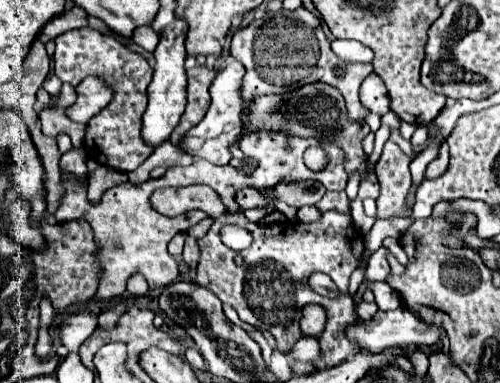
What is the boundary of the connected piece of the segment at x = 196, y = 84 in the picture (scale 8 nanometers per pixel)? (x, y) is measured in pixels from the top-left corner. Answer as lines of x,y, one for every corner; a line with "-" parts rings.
196,63
186,73
188,73
188,105
186,105
186,111
184,111
178,127
170,135
170,141
176,147
180,143
180,137
184,137
184,133
188,129
192,129
206,115
208,105
210,105
208,89
210,89
214,77
218,75
218,69
208,67
204,63

